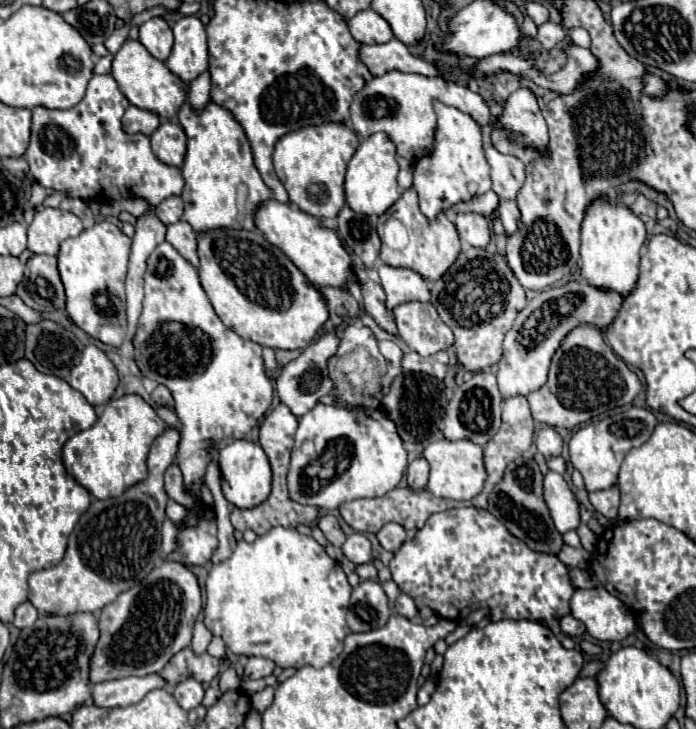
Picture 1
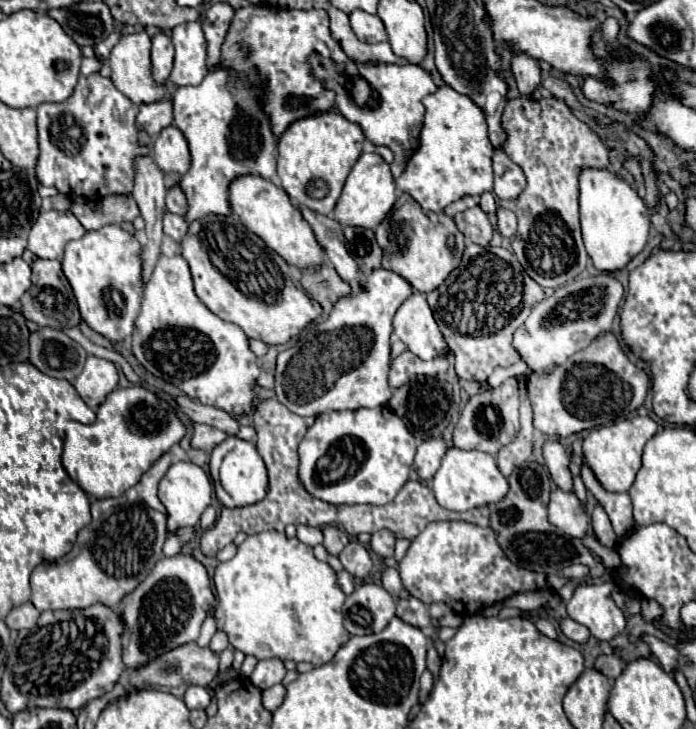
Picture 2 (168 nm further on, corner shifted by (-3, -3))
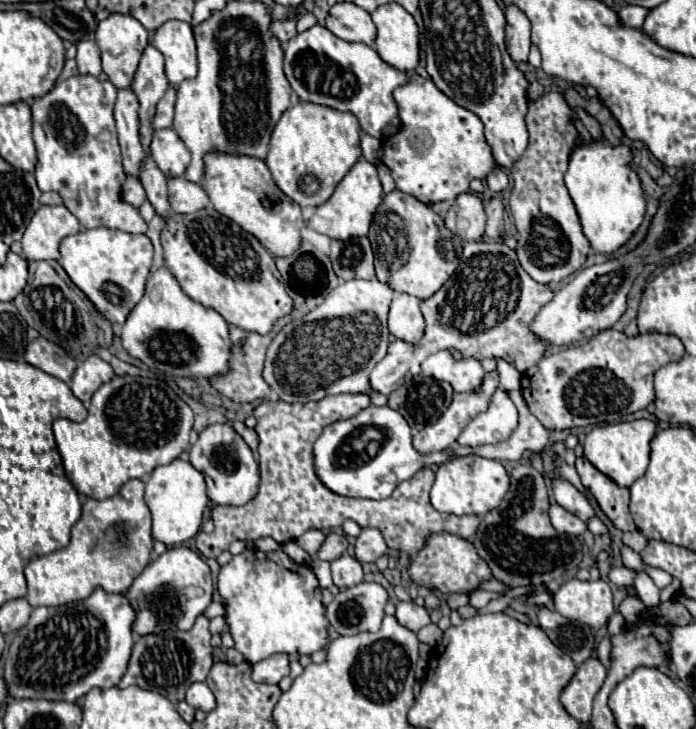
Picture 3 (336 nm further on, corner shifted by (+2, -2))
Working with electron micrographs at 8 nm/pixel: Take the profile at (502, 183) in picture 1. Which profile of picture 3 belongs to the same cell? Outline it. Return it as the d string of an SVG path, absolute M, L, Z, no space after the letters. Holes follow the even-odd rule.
M495 166L495 168L489 172L489 176L487 176L485 180L487 180L489 190L493 190L493 192L503 192L503 190L509 186L507 174L503 172L503 168L501 168L501 166Z

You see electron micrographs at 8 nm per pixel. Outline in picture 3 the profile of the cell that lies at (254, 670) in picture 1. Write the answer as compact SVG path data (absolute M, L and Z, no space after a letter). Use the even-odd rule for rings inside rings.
M273 654L257 664L253 664L253 680L277 684L283 676L289 674L289 658L285 654Z

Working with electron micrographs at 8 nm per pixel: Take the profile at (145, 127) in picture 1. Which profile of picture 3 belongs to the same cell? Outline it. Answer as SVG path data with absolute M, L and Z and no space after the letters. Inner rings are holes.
M169 88L165 92L165 96L161 98L161 102L157 104L157 112L155 112L155 120L153 126L155 128L171 128L173 126L173 108L175 108L175 88Z

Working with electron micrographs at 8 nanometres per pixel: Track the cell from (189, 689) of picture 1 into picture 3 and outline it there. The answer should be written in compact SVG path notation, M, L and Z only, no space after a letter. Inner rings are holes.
M197 682L187 690L187 704L193 708L199 708L203 712L211 712L217 704L215 704L215 696L209 690L209 686L205 682Z

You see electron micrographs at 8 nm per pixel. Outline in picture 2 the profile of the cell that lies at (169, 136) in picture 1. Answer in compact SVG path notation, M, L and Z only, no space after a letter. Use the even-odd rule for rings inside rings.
M174 125L162 129L154 141L152 157L166 175L184 175L190 167L190 151L182 131Z

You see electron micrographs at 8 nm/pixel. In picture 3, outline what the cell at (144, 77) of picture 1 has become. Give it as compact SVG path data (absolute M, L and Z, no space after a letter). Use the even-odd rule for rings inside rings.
M113 12L113 14L109 14L105 20L101 20L97 24L95 42L97 42L99 50L101 50L103 72L109 76L111 84L115 88L129 88L131 82L133 82L135 70L137 70L141 52L149 46L149 34L143 28L143 24L137 18L133 18L133 16L125 16L125 14Z

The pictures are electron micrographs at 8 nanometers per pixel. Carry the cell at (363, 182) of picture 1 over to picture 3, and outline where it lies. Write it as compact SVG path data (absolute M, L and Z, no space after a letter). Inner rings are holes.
M361 158L347 172L347 176L337 184L331 198L315 208L315 214L307 222L307 226L333 240L349 240L353 236L367 236L373 214L375 214L381 198L383 198L383 190L381 190L381 182L377 176L377 168L371 162L367 162L365 158Z

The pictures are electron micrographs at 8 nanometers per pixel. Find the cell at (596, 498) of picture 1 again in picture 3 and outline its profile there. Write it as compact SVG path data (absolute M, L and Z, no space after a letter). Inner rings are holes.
M577 458L575 468L583 486L595 496L599 508L611 518L611 522L623 530L635 530L633 518L629 514L629 488L617 486L611 478L601 474L587 458Z

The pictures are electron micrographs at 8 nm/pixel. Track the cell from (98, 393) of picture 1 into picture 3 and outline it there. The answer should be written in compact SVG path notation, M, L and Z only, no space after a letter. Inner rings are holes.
M89 356L85 362L81 362L73 374L73 380L71 380L71 390L73 394L83 402L83 406L89 406L89 400L93 396L93 392L109 382L111 378L115 376L113 368L101 360L99 356Z

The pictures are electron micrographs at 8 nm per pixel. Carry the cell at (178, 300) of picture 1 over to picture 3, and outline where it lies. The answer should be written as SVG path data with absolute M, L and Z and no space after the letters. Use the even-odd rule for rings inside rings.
M159 268L147 278L145 296L141 302L131 310L125 324L121 326L121 342L123 348L133 356L139 358L143 364L147 364L151 370L161 370L171 376L205 376L211 378L215 374L223 374L229 368L229 354L231 354L231 340L229 340L229 324L223 320L221 314L217 314L213 308L205 308L203 304L197 304L191 300L179 286L179 282L173 278L169 268Z

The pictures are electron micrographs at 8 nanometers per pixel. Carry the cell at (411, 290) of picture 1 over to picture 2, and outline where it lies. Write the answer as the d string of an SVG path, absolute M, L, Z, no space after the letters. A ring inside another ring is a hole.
M374 269L374 273L366 279L366 287L354 291L350 297L342 297L326 321L312 323L300 335L300 339L286 351L278 355L276 367L276 397L282 405L286 405L296 415L316 417L334 409L360 409L360 407L380 407L386 405L392 397L392 389L388 385L388 369L390 369L390 333L392 319L398 307L414 293L412 285L394 271Z

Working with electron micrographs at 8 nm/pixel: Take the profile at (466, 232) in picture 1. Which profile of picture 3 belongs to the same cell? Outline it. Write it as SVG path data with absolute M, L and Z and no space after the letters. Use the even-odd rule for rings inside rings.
M463 192L455 198L453 206L443 216L445 226L469 240L481 240L485 230L485 210L479 194Z

